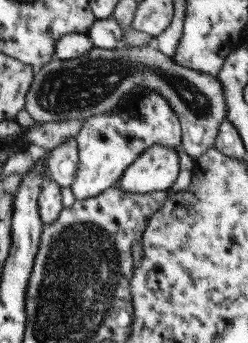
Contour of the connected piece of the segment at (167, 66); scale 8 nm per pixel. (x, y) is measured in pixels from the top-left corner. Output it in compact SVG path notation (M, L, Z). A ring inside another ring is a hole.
M152 43L137 47L119 44L113 49L91 47L85 56L68 61L52 58L34 73L33 82L24 96L24 109L39 123L86 119L99 111L106 113L121 99L121 94L136 88L155 90L171 106L181 126L180 144L176 151L183 150L195 161L214 147L219 125L227 110L219 79L177 65Z

